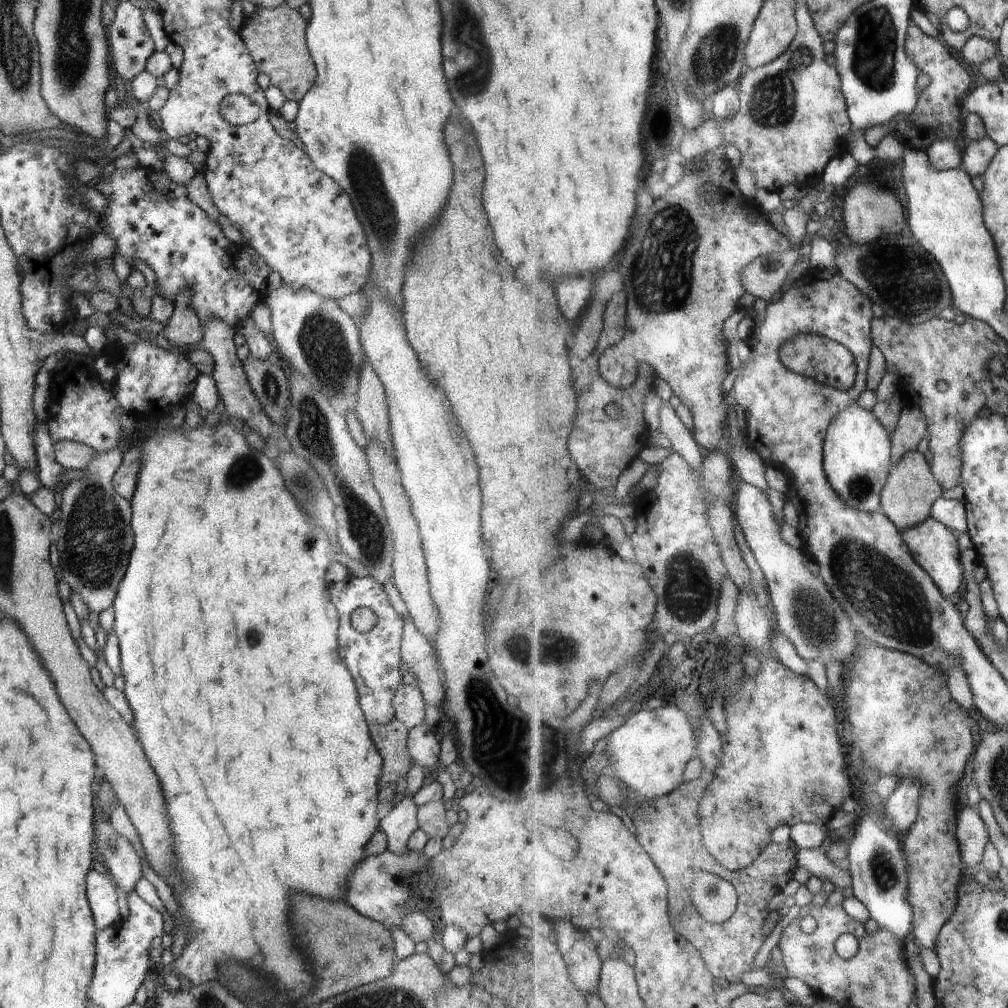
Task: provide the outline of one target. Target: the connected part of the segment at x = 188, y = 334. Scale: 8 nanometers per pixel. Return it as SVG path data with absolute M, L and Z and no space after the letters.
M188 288L180 292L180 298L176 300L172 316L167 320L162 333L168 342L173 343L175 347L182 351L193 349L202 342L203 328L200 326L200 320L192 312L192 295Z

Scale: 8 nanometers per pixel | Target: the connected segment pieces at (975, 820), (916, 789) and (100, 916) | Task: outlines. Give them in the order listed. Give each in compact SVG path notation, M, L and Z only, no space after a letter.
M969 806L959 814L958 836L963 849L966 869L974 873L982 865L984 854L991 842L990 830L978 808Z
M912 778L904 780L898 788L895 788L886 803L888 824L892 824L892 820L894 820L898 830L908 832L920 816L920 794L922 794L920 784L914 782Z
M96 870L88 872L88 902L94 914L94 922L97 930L111 928L121 922L120 911L118 908L118 894L116 894L117 885L112 878L103 875Z

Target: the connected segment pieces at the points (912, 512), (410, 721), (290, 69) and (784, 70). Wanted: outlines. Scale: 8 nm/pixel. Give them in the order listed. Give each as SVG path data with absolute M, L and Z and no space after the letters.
M919 450L908 452L892 471L891 479L883 490L883 510L891 517L900 530L910 530L920 524L926 524L933 517L934 506L942 498L944 486L940 484L931 463Z
M400 684L392 698L395 718L408 730L424 724L425 702L420 689L412 685Z
M285 2L278 8L258 8L254 18L243 23L240 38L244 41L258 70L270 78L287 100L300 102L317 77L315 64L306 42L307 21Z
M807 2L800 4L797 16L800 32L790 50L772 64L748 68L741 78L737 85L742 103L740 112L726 120L714 117L696 128L696 132L686 132L679 151L688 162L720 146L735 146L742 155L741 166L758 172L759 188L780 194L788 184L814 186L822 182L830 160L851 151L854 127L843 91L843 77L826 60L825 40Z

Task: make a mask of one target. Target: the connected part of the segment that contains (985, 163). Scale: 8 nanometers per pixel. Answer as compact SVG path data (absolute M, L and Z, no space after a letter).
M986 137L980 142L970 141L965 149L963 167L973 176L982 176L988 172L996 155L1000 152L1000 145L992 137Z

